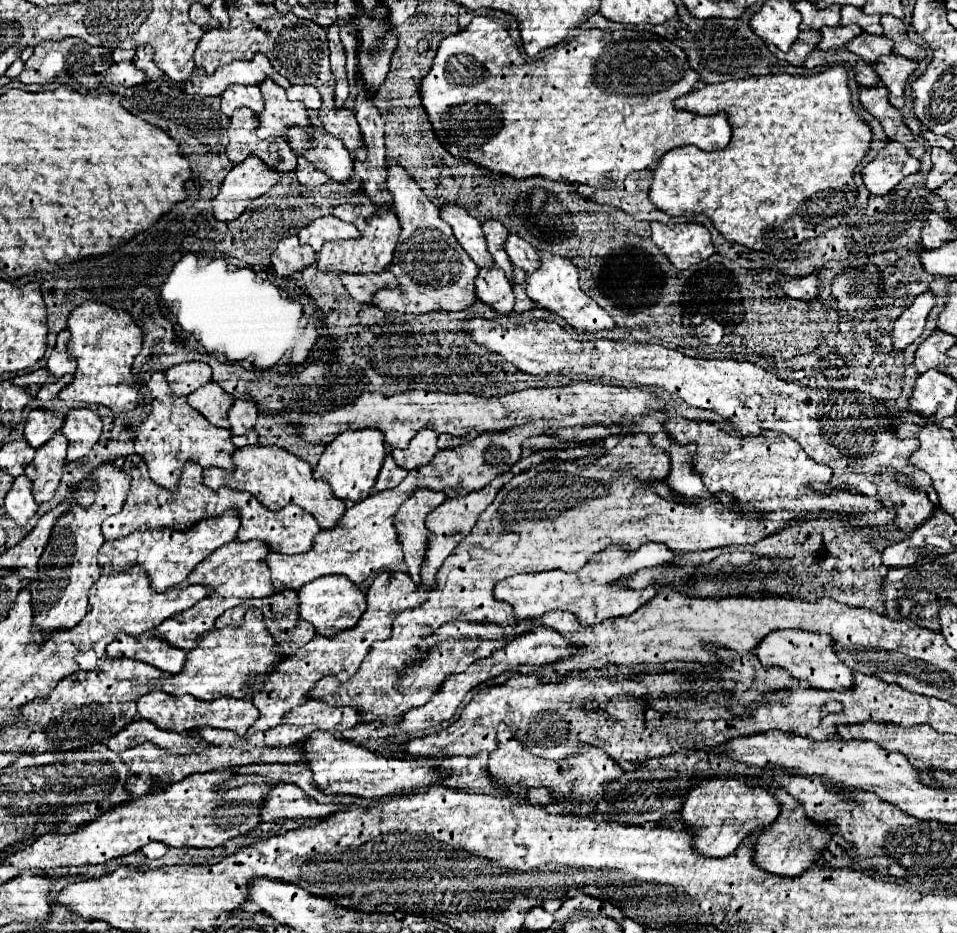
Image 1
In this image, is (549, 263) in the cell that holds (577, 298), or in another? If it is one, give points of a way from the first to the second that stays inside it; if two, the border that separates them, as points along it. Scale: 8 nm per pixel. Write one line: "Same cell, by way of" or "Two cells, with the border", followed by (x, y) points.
Same cell, by way of (559, 286)

